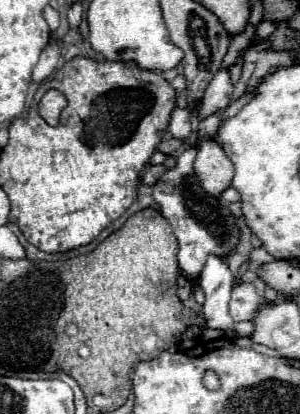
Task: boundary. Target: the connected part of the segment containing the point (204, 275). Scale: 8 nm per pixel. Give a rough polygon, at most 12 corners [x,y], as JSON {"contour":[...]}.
{"contour":[[211,254],[199,276],[207,328],[233,338],[235,288],[225,256]]}

